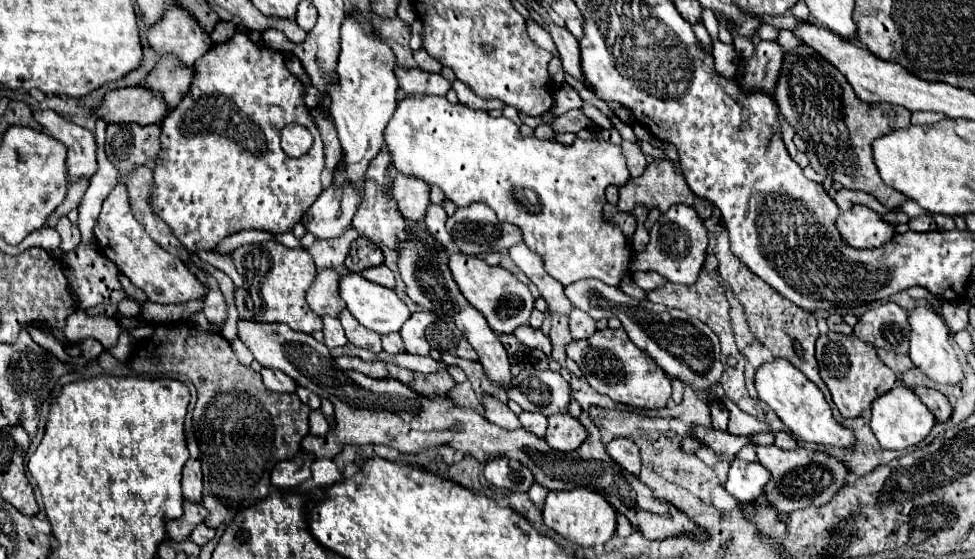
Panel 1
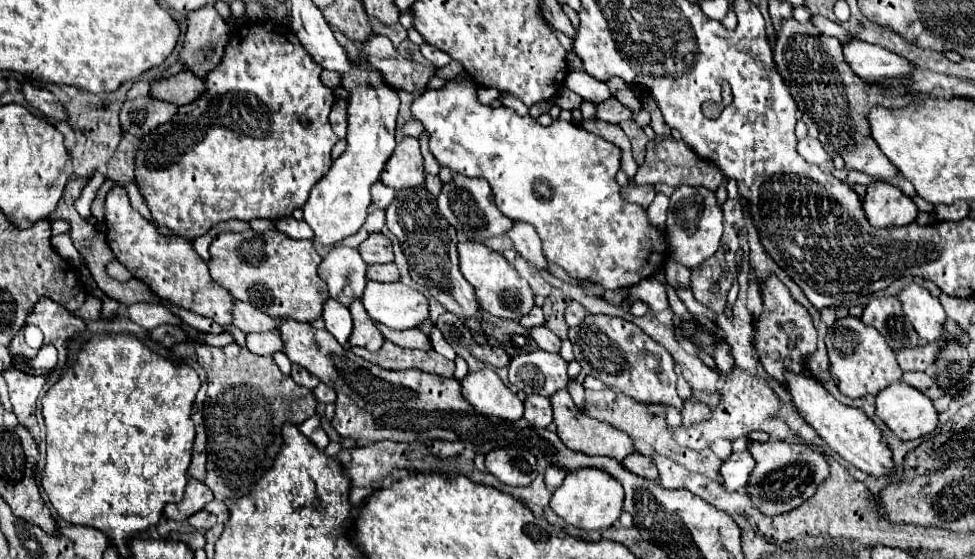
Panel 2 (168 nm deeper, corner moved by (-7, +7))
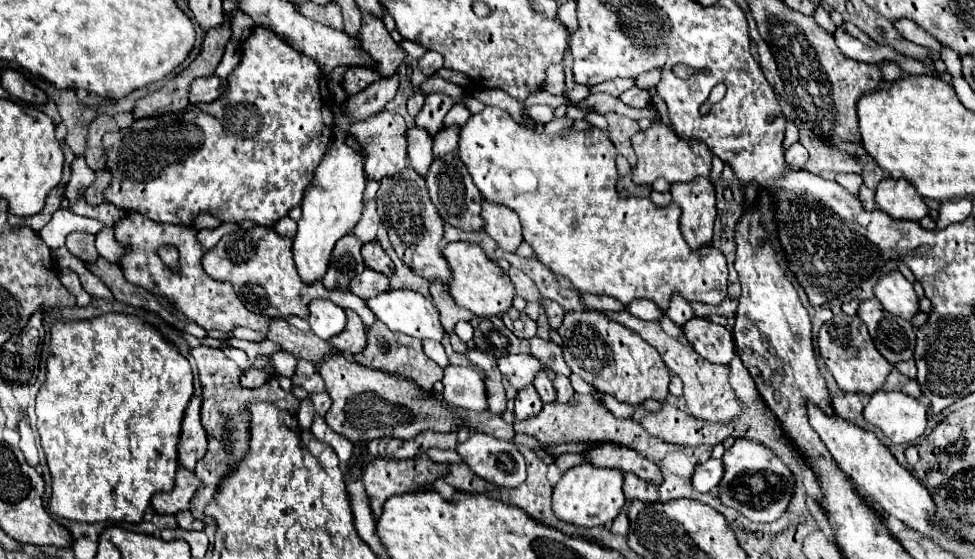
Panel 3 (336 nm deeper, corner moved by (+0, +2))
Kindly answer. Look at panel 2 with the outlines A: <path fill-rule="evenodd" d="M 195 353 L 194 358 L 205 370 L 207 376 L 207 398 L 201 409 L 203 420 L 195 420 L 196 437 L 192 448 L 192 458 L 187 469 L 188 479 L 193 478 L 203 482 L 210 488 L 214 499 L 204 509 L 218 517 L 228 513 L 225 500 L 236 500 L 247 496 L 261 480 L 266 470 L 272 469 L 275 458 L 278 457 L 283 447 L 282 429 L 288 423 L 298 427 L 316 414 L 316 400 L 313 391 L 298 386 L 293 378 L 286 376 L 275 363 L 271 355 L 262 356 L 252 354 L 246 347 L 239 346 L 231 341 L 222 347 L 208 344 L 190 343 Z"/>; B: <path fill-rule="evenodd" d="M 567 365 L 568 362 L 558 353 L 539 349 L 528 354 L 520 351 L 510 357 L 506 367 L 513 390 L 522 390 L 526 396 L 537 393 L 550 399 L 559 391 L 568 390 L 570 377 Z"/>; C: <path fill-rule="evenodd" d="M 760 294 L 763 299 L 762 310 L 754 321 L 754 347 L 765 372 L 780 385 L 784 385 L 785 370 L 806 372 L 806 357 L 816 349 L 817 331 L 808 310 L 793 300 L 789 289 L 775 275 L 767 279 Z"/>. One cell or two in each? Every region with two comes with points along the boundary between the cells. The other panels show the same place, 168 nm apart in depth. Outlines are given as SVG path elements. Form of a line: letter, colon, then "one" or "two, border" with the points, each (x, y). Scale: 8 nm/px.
A: two, border (203, 419), (206, 435), (205, 482)
B: one
C: one

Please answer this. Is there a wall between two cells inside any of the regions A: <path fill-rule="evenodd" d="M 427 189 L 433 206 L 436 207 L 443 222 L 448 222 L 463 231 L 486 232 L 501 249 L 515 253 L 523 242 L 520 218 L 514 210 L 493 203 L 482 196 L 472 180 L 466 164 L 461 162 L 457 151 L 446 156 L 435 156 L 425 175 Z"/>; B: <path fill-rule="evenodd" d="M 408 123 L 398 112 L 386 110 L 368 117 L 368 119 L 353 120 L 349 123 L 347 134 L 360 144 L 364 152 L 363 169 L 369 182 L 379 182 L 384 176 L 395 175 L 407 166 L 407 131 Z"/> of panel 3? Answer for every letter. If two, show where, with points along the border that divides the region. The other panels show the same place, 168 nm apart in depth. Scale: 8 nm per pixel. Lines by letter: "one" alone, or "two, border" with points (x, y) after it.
A: two, border (482, 196), (479, 215), (483, 221), (484, 231)
B: one

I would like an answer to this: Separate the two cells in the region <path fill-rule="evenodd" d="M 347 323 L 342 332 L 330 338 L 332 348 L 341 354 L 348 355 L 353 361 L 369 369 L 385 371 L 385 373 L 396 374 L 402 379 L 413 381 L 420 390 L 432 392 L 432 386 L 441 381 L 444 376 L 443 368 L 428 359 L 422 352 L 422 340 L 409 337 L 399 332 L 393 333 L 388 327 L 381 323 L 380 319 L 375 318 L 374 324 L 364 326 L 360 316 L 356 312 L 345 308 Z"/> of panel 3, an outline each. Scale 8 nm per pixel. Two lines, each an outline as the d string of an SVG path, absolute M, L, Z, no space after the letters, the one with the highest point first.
M345 308L345 312L347 316L346 327L340 334L330 338L329 342L332 348L351 358L366 348L366 326L356 312L347 308Z
M375 318L374 324L366 327L367 343L364 351L351 357L353 361L369 369L385 371L385 373L396 374L402 379L413 381L420 390L432 392L432 386L441 381L444 376L443 368L428 359L422 352L422 340L409 337L399 332L393 333L388 327L381 323L380 319Z

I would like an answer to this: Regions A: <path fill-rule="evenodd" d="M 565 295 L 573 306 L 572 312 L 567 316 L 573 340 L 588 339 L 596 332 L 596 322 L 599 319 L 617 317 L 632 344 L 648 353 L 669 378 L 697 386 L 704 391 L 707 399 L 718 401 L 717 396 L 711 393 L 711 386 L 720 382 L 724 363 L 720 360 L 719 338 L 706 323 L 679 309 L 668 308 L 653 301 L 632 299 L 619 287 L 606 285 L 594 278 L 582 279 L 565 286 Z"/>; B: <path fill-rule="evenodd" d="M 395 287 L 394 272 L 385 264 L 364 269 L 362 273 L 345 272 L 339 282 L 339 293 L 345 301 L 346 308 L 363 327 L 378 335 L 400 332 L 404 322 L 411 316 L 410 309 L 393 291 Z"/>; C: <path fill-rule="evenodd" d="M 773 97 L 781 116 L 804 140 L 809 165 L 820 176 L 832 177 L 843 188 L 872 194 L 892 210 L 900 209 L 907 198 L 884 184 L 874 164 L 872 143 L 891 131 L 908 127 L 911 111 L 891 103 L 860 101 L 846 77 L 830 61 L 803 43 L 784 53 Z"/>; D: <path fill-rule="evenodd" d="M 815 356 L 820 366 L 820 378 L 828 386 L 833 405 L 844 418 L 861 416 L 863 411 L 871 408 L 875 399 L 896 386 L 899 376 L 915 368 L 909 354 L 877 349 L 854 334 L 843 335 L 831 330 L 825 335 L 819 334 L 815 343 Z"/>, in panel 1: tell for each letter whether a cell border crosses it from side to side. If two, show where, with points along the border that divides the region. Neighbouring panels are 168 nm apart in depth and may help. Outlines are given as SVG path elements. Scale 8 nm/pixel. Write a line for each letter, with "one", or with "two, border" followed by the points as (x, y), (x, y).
A: two, border (573, 308), (580, 308), (596, 321)
B: two, border (359, 274), (376, 282), (392, 290)
C: one
D: two, border (877, 349), (876, 355), (898, 376)

